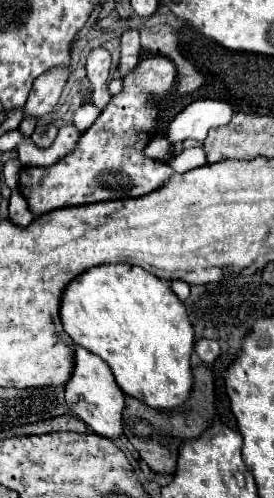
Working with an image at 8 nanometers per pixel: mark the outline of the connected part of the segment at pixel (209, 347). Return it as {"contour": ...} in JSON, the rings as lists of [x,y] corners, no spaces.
{"contour":[[[199,339],[195,343],[195,353],[205,361],[205,363],[213,363],[219,357],[219,343],[211,341],[211,339]]]}

